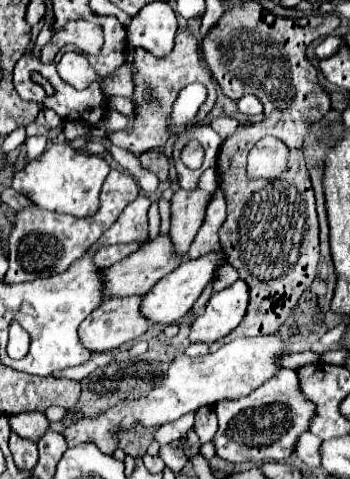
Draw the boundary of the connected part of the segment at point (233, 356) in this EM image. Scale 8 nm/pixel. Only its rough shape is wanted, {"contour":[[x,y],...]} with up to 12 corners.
{"contour":[[277,335],[177,355],[153,391],[63,431],[117,449],[113,427],[163,425],[239,399],[281,369]]}

